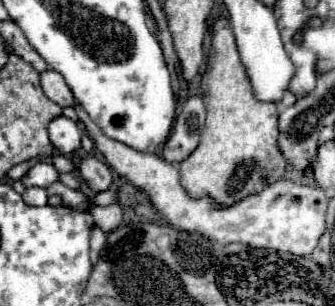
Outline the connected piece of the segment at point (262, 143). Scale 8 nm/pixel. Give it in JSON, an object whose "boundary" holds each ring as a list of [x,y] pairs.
{"boundary":[[[219,17],[213,23],[213,39],[207,73],[201,79],[201,97],[207,109],[205,131],[201,133],[199,147],[195,153],[179,165],[181,185],[195,199],[213,195],[217,203],[233,203],[245,199],[253,191],[275,183],[285,175],[287,159],[283,157],[277,137],[279,105],[255,99],[247,71],[239,59],[237,43],[229,19]]]}

